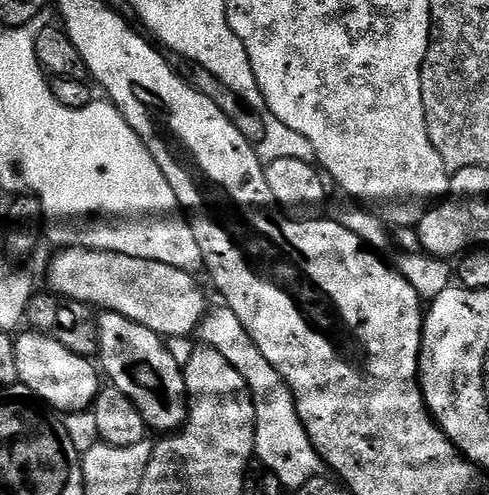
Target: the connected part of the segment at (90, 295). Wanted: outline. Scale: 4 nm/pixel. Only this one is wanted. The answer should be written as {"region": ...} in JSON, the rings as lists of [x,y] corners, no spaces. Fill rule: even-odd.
{"region":[[[65,246],[61,253],[49,264],[49,284],[54,293],[78,300],[97,310],[118,312],[143,326],[162,338],[170,336],[192,337],[198,324],[207,314],[205,308],[205,292],[197,285],[198,277],[191,272],[175,270],[175,266],[167,266],[163,262],[151,262],[143,258],[131,258],[127,254],[114,252],[96,252],[94,248]]]}

